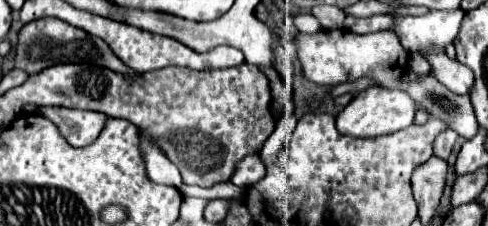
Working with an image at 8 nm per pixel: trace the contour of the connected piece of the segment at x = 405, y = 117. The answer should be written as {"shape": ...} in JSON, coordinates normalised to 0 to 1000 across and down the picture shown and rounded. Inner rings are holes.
{"shape":[[[760,381],[744,407],[736,407],[691,513],[691,575],[707,602],[727,602],[727,611],[773,611],[785,593],[805,593],[814,575],[826,575],[846,549],[850,522],[850,451],[830,416],[826,398],[814,389],[781,389],[781,381]]]}

